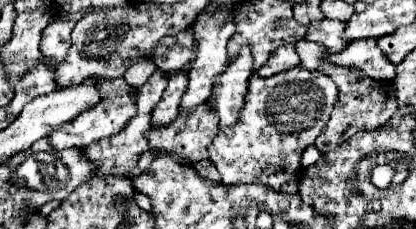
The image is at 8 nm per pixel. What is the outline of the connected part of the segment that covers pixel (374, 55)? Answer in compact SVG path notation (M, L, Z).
M358 40L354 44L348 44L342 52L326 56L326 62L348 68L362 68L372 80L394 80L396 76L394 64L382 56L376 40Z

